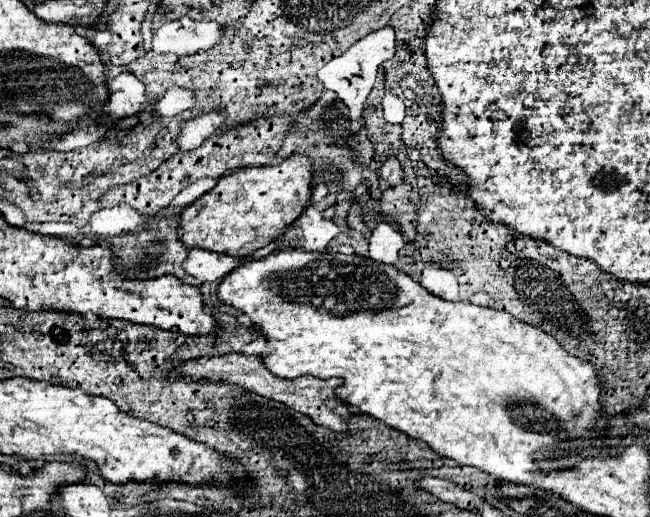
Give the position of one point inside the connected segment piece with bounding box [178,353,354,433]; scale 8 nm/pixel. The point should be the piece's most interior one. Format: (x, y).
(316, 397)

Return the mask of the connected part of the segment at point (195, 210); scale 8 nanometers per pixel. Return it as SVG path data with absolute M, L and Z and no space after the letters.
M292 155L278 165L246 167L222 175L214 189L196 203L184 207L178 219L178 235L186 247L200 247L226 255L252 255L256 249L276 241L284 227L292 225L310 199L312 161L306 155Z

